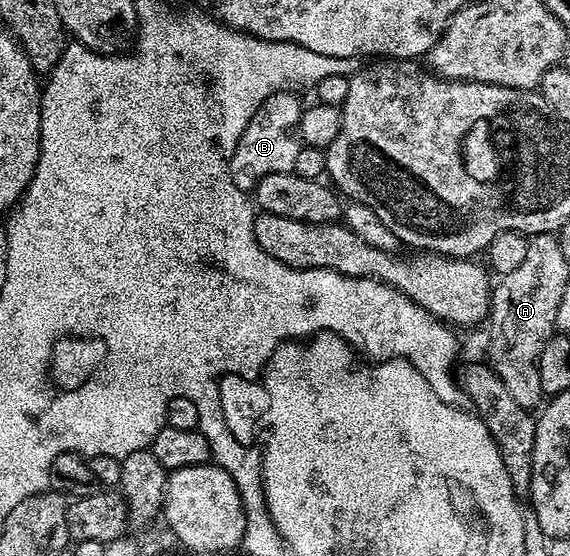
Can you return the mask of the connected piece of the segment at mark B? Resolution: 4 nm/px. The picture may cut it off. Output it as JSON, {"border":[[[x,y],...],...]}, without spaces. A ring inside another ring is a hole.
{"border":[[[292,92],[271,94],[260,105],[258,112],[254,112],[250,124],[246,124],[232,153],[232,159],[228,162],[228,170],[238,189],[252,192],[266,176],[292,173],[294,159],[298,157],[301,148],[296,133],[300,125],[302,102],[296,97]]]}

